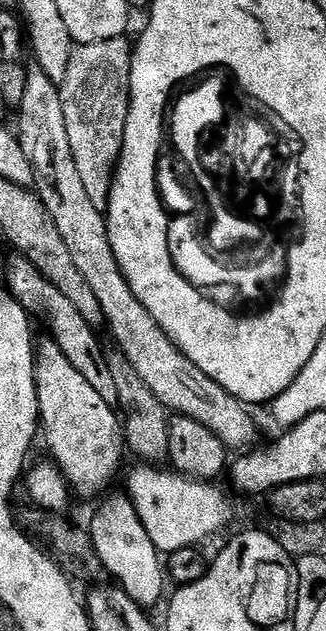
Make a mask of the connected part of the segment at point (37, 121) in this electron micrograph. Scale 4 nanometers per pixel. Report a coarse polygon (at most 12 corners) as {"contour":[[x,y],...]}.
{"contour":[[28,68],[18,138],[106,331],[173,416],[228,449],[251,410],[134,297],[82,186],[60,88]]}

